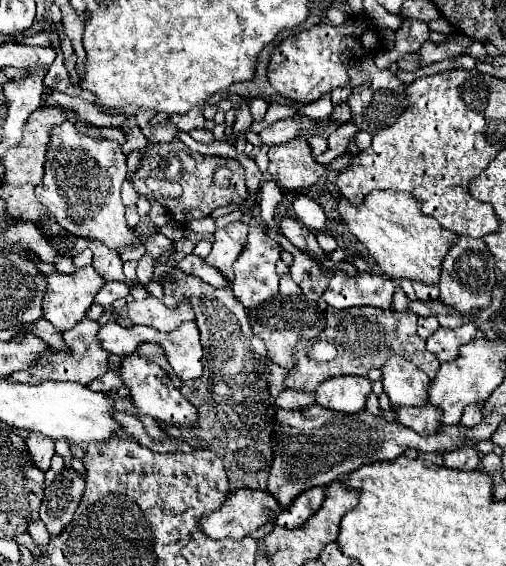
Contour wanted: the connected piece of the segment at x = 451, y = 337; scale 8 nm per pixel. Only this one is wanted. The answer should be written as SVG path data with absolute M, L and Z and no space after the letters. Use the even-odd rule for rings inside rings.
M472 322L462 324L460 328L438 328L428 340L426 340L426 348L440 360L440 362L448 362L452 358L458 356L458 348L462 344L468 344L476 338L478 330Z

